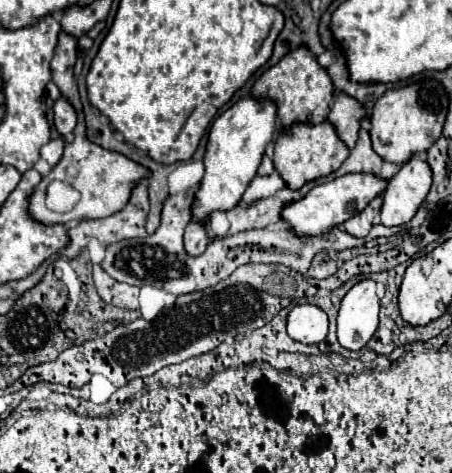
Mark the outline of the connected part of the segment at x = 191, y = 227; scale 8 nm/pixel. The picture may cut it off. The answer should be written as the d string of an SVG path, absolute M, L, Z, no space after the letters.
M189 221L187 229L185 229L185 251L189 255L201 255L207 247L207 233L201 221Z

